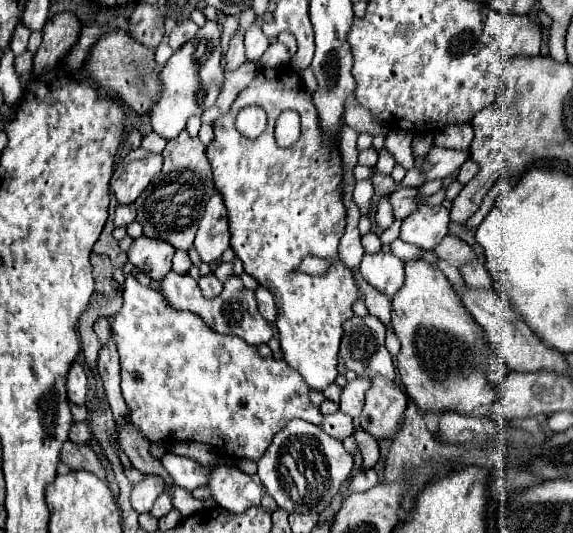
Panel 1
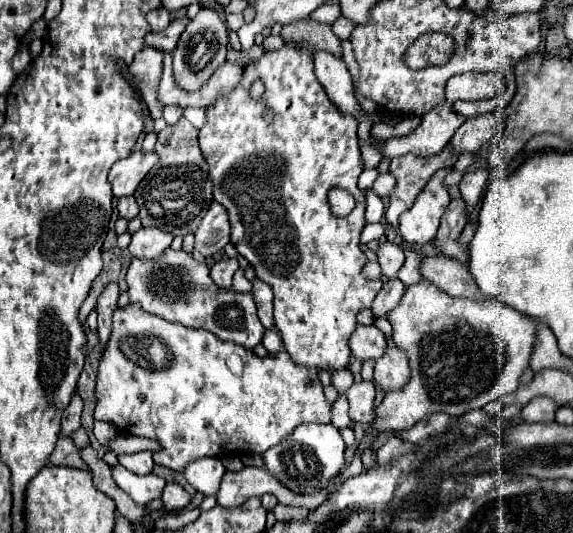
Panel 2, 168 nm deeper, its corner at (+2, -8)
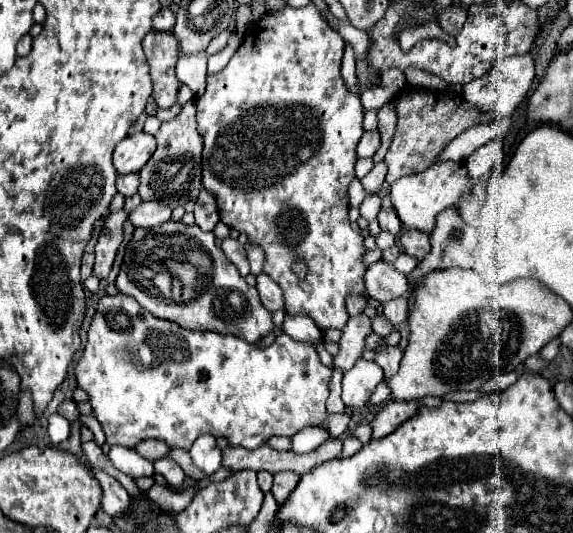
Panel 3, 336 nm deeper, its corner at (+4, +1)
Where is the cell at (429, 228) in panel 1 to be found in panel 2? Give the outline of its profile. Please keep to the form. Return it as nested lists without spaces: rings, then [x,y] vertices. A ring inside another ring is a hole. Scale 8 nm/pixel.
[[[439,170],[431,176],[425,186],[425,194],[417,198],[417,202],[401,216],[399,232],[407,244],[427,244],[437,236],[441,216],[445,214],[451,198],[447,190],[441,186],[447,170]]]

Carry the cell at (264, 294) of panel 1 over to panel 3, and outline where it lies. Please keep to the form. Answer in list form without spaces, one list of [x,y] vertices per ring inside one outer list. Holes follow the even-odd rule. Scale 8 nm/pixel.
[[[267,273],[257,275],[257,289],[259,289],[259,297],[263,299],[263,305],[267,305],[267,309],[279,311],[285,307],[283,305],[283,291],[281,291],[279,283],[273,281]]]

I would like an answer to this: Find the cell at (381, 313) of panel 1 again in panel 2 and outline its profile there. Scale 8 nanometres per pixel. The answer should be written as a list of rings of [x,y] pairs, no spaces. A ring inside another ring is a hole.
[[[399,278],[387,280],[387,284],[383,284],[383,288],[379,290],[377,298],[375,298],[373,304],[371,304],[373,318],[387,318],[389,312],[391,312],[393,308],[397,308],[403,292],[405,292],[405,286],[401,284]]]

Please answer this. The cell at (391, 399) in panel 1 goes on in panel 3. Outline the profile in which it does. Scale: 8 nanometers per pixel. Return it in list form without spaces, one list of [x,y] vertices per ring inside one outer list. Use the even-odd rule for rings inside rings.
[[[401,295],[401,297],[395,297],[395,299],[389,299],[387,303],[383,303],[383,315],[391,319],[393,325],[401,325],[403,321],[407,321],[407,297]]]

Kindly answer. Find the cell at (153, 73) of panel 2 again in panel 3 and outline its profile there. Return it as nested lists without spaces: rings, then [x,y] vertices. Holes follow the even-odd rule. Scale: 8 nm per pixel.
[[[151,31],[143,41],[143,49],[149,59],[151,79],[155,85],[155,101],[161,109],[177,103],[179,79],[175,75],[175,63],[181,55],[179,41],[173,33]]]

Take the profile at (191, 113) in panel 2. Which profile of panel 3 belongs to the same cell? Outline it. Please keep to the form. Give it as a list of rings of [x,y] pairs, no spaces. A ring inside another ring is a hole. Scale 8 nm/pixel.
[[[207,51],[199,53],[185,53],[177,61],[177,77],[181,83],[185,83],[197,97],[205,89],[205,77],[207,77]]]

